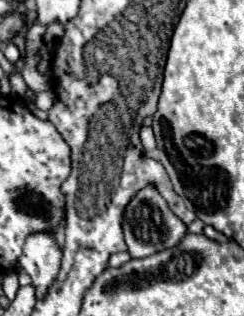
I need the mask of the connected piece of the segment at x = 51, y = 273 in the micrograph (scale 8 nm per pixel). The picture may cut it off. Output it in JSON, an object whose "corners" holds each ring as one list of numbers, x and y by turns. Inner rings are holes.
{"corners":[[47,234,29,236,23,246,23,254,19,258,19,270,27,272,33,280,37,300,47,296,47,290,55,282,59,274,61,252,57,248,57,238]]}

